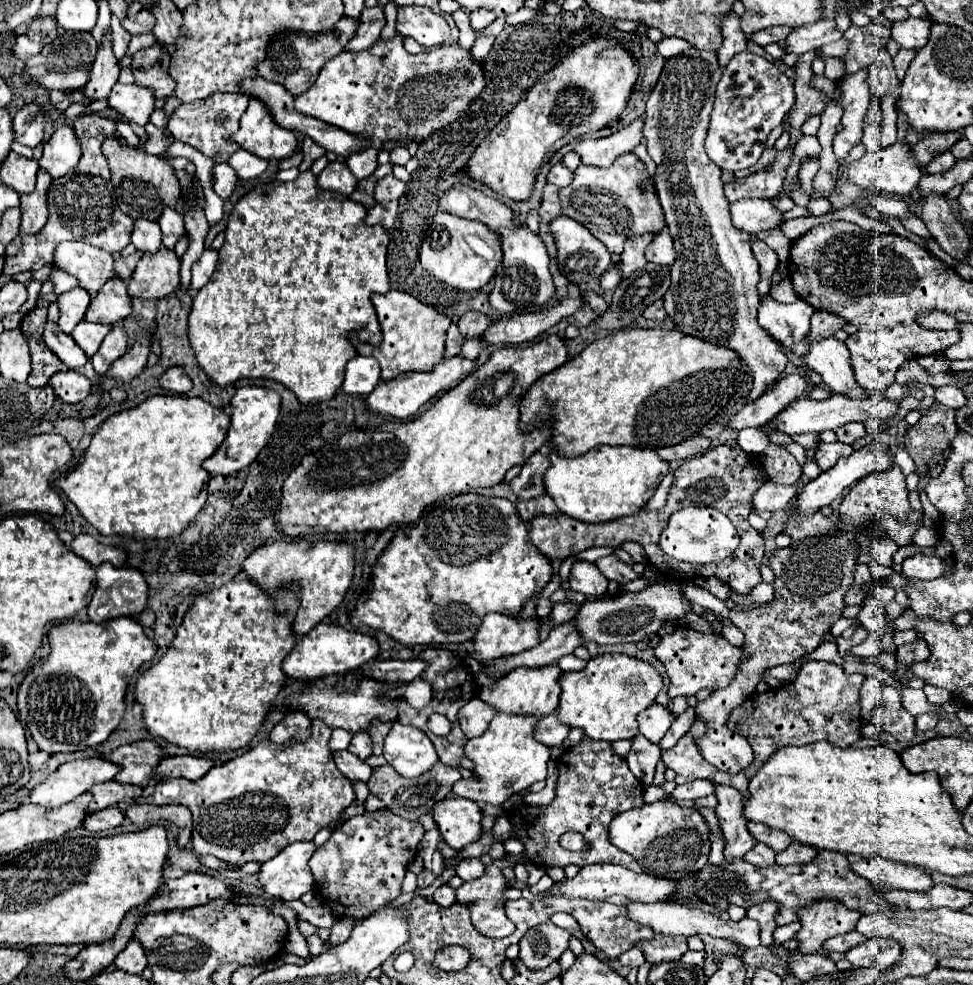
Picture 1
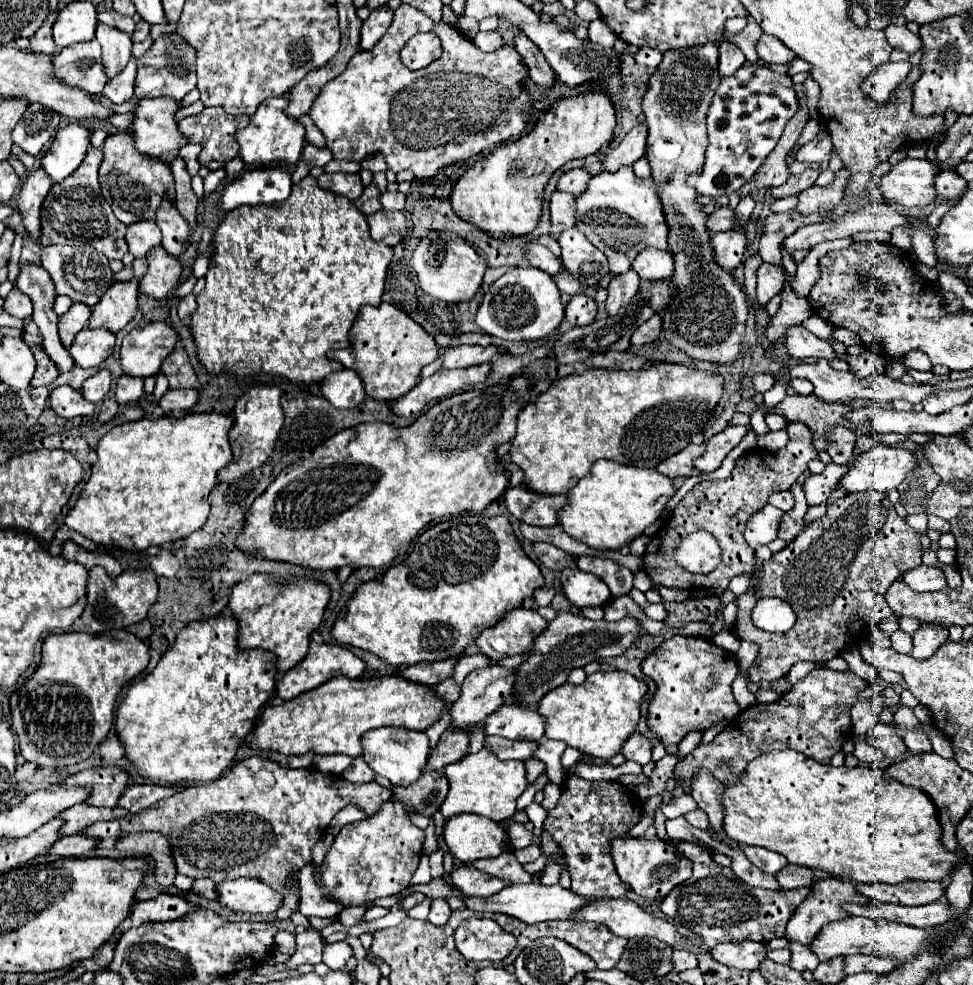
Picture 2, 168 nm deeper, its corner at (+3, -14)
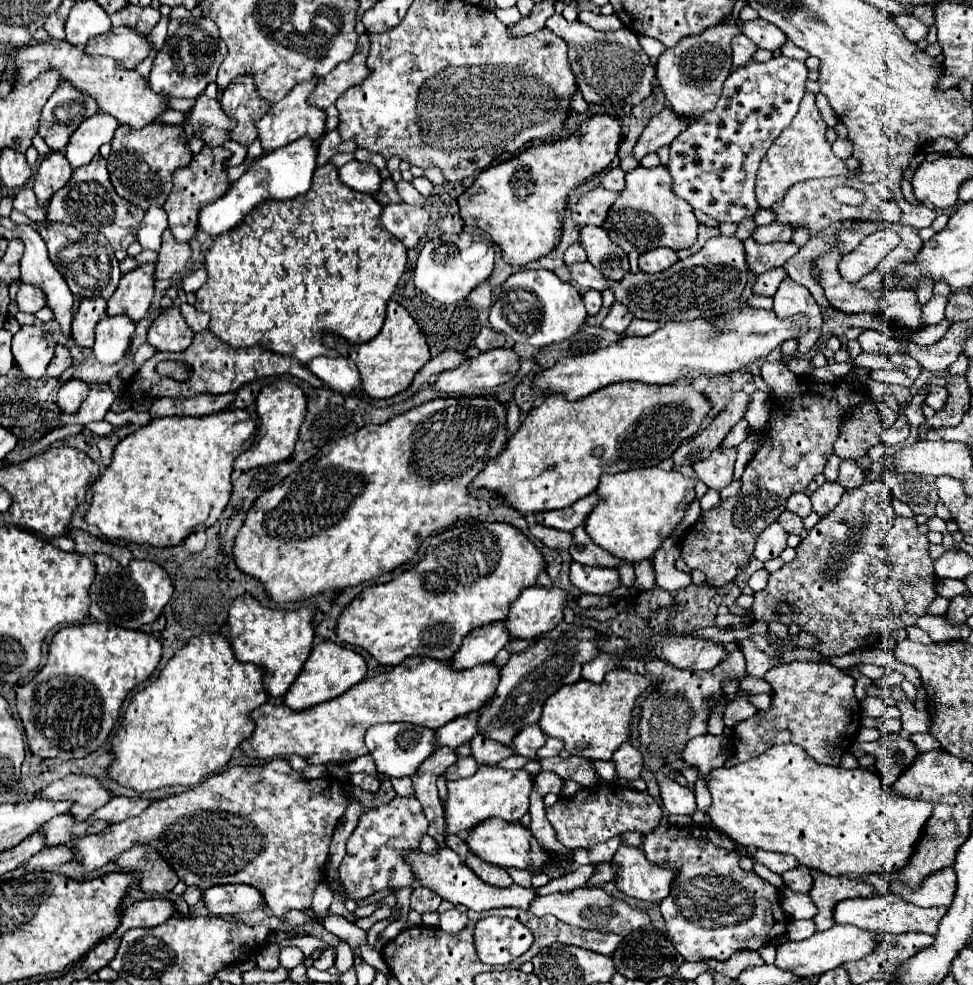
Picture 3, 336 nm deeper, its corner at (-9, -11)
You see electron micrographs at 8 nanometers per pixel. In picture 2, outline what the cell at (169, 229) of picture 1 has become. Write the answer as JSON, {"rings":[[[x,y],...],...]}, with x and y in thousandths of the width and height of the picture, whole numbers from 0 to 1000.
{"rings":[[[174,200],[168,202],[165,210],[161,212],[159,224],[168,237],[170,255],[176,257],[178,261],[184,261],[186,257],[190,257],[190,253],[194,251],[194,243],[198,239],[198,232],[194,230],[194,226],[184,216],[180,202],[174,202]]]}

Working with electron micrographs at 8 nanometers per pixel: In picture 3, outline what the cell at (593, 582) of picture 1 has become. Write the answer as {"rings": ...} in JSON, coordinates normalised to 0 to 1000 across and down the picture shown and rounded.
{"rings":[[[593,571],[587,573],[585,589],[599,603],[612,603],[612,605],[622,605],[638,595],[634,577],[609,577]]]}

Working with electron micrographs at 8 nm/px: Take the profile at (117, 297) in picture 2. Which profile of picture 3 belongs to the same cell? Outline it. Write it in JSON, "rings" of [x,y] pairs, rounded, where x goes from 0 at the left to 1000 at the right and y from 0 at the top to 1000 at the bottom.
{"rings":[[[145,268],[141,274],[126,278],[120,294],[110,307],[110,321],[133,321],[137,327],[143,327],[157,305],[157,276],[159,268]]]}

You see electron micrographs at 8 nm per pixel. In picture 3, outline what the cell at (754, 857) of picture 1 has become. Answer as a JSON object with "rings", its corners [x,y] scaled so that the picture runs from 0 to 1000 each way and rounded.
{"rings":[[[803,897],[801,906],[803,906],[803,920],[813,934],[836,932],[840,928],[840,920],[836,918],[836,914],[831,914],[831,908],[819,908],[813,902],[807,902],[807,897]]]}

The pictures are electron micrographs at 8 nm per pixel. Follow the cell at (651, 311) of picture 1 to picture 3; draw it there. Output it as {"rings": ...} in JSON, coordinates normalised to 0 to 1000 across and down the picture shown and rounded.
{"rings":[[[651,325],[644,333],[644,341],[667,341],[677,333],[677,327],[665,327],[665,325]]]}

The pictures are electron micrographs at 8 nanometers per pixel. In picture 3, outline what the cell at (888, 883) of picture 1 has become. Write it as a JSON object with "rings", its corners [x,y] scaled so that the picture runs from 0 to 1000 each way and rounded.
{"rings":[[[977,879],[955,887],[942,904],[934,902],[932,897],[926,897],[926,893],[920,893],[914,899],[914,904],[920,910],[926,910],[926,914],[930,916],[945,918],[947,922],[957,922],[957,920],[975,922],[982,910],[982,902],[984,902],[984,893],[982,893],[982,883]]]}

